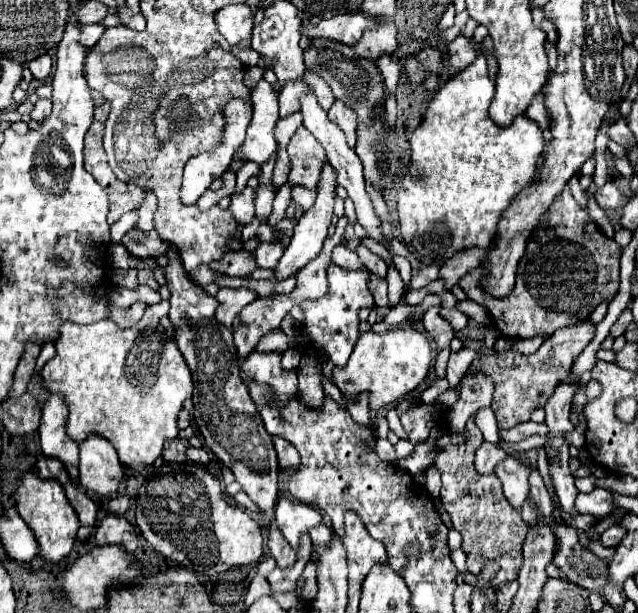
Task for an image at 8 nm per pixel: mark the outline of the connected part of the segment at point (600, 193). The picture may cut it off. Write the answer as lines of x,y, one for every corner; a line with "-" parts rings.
606,182
602,188
598,188
594,192
594,198
602,210
614,210
622,204
622,192
616,188
614,182

